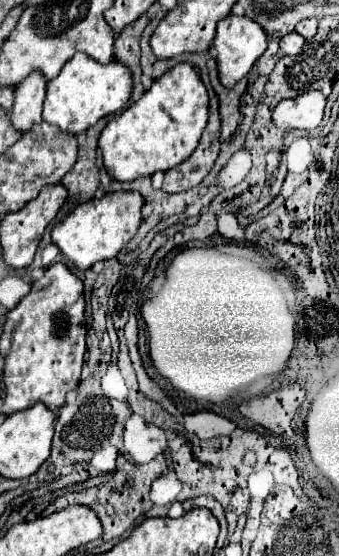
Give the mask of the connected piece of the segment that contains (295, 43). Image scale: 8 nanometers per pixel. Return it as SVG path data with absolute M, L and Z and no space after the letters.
M293 31L293 33L285 35L285 37L279 41L279 45L281 45L281 51L283 51L285 55L297 55L297 53L303 49L303 41L305 41L305 39Z

